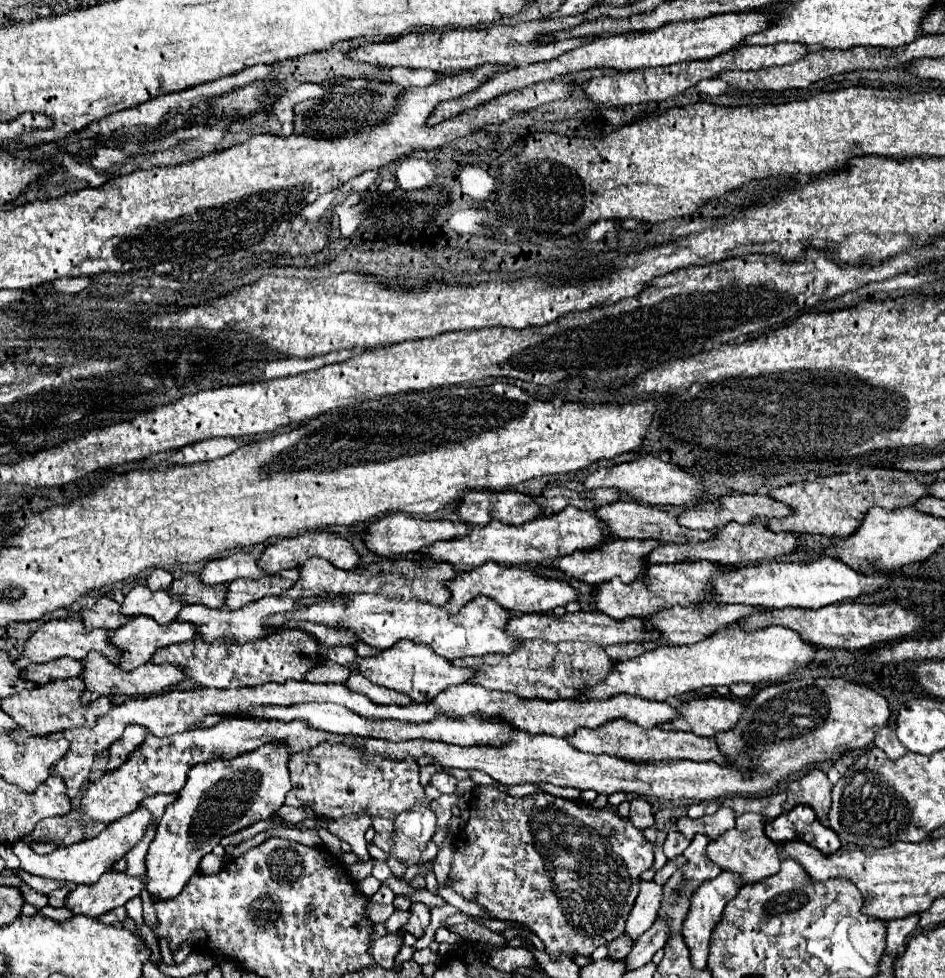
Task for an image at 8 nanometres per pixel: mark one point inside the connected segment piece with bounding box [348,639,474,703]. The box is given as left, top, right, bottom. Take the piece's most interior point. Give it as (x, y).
(410, 668)

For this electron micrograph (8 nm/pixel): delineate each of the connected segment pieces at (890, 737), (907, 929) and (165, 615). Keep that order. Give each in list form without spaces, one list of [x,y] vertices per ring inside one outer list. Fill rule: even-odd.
[[[882,727],[876,731],[876,747],[880,747],[890,759],[898,759],[902,755],[906,755],[908,751],[902,747],[902,743],[898,743],[898,737],[894,733],[892,727]]]
[[[908,915],[906,919],[892,919],[888,921],[888,943],[886,943],[886,953],[888,955],[898,955],[898,947],[906,943],[906,937],[918,927],[920,915]]]
[[[146,585],[134,587],[120,605],[122,615],[138,617],[148,615],[160,625],[168,625],[174,621],[178,611],[182,609],[182,601],[170,597],[166,591],[150,591]]]

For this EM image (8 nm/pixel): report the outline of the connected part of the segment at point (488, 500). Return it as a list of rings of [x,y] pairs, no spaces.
[[[472,491],[458,505],[460,521],[484,527],[490,519],[520,525],[540,515],[540,505],[530,495],[518,491]]]

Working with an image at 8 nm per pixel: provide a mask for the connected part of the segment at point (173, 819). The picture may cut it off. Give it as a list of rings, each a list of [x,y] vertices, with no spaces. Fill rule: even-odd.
[[[266,745],[258,751],[240,755],[230,761],[210,761],[206,765],[198,765],[190,769],[188,781],[184,789],[178,793],[176,801],[166,807],[164,817],[158,821],[156,837],[146,855],[146,889],[152,899],[172,899],[186,887],[188,879],[198,871],[200,859],[210,853],[222,837],[238,833],[262,819],[270,819],[282,805],[286,793],[292,789],[288,779],[288,749],[282,745]]]

